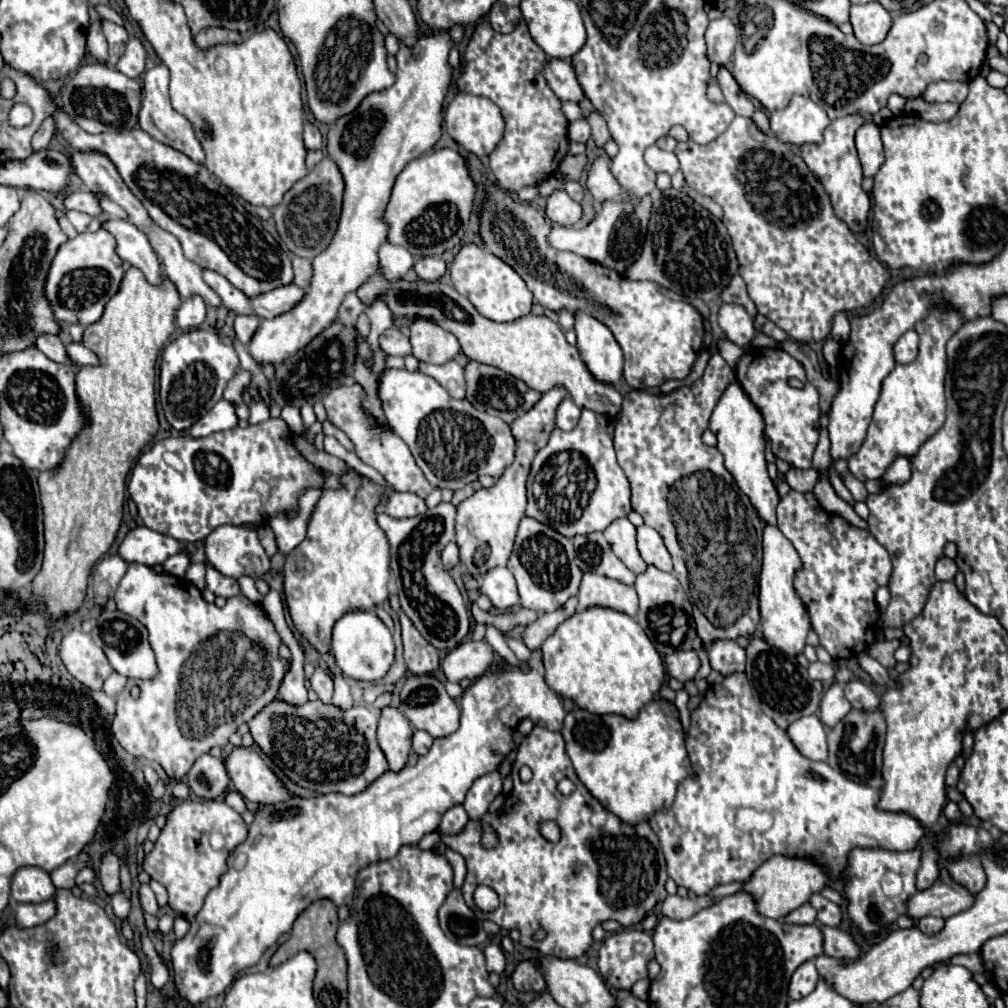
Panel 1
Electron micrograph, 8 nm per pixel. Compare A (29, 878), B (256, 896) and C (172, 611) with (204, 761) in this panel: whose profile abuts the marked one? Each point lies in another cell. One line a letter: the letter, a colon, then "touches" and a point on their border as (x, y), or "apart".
A: apart
B: apart
C: touches (194, 762)

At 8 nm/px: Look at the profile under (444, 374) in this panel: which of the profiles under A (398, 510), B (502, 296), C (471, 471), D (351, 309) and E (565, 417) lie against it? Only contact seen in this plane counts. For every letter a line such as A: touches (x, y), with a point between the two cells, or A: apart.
A: apart
B: apart
C: touches (440, 385)
D: apart
E: apart

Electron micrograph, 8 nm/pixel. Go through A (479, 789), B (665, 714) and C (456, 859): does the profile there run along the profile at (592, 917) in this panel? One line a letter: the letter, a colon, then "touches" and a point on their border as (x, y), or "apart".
A: touches (480, 818)
B: touches (589, 791)
C: touches (464, 861)

